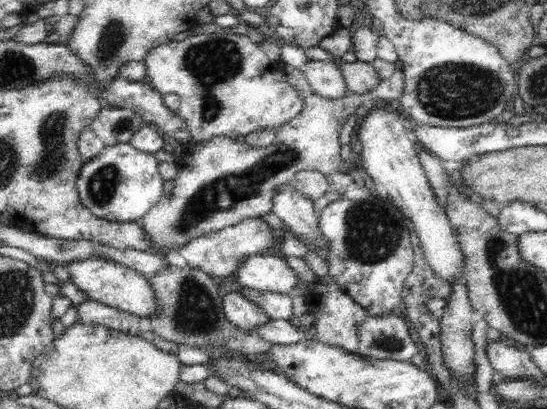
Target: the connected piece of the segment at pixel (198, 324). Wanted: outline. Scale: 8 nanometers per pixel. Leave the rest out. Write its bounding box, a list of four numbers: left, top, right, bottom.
[145,265,273,353]

